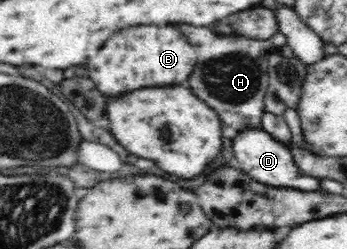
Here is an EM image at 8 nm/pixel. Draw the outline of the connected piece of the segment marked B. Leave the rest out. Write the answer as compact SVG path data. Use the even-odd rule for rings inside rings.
M142 25L138 29L122 29L112 37L88 63L88 75L98 91L118 97L142 87L164 87L186 81L196 65L196 51L176 27ZM114 41L130 41L128 45L114 45Z

